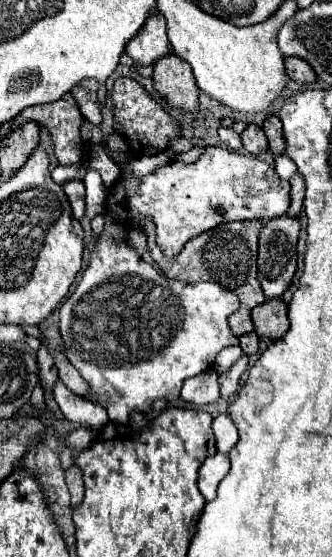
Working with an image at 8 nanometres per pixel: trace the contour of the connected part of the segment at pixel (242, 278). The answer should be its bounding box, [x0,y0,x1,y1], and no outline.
[140,218,266,336]

